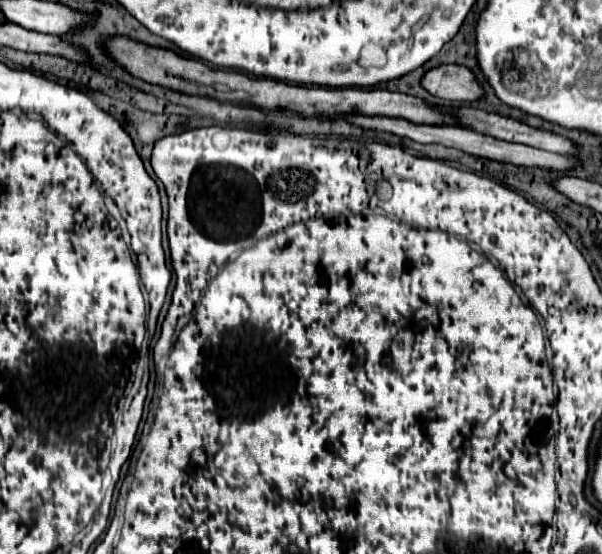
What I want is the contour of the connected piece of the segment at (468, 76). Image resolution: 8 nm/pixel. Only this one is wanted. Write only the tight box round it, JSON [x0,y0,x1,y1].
[422,65,484,101]

